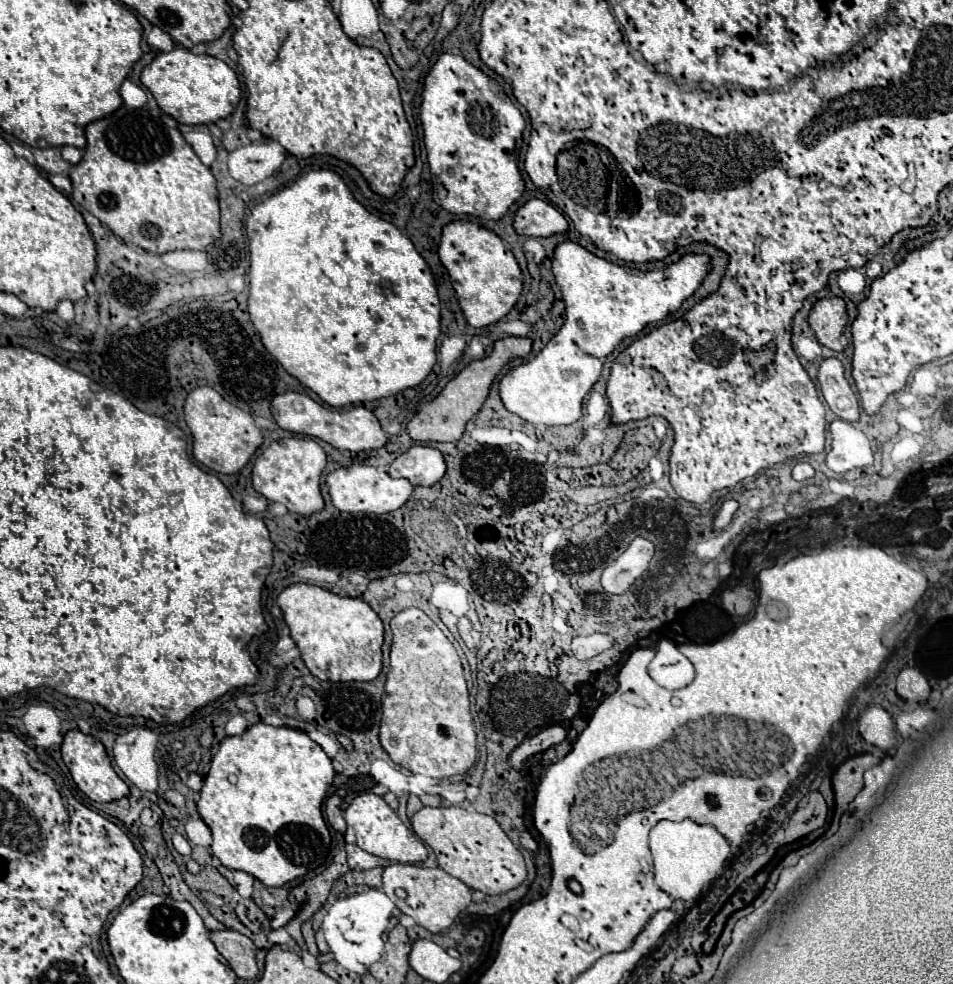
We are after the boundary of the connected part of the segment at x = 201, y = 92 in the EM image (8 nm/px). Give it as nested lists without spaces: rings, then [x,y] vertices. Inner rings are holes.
[[[184,47],[158,53],[154,61],[142,69],[140,81],[154,95],[158,107],[184,125],[216,123],[228,117],[240,101],[240,81],[224,61],[210,55],[194,55]]]

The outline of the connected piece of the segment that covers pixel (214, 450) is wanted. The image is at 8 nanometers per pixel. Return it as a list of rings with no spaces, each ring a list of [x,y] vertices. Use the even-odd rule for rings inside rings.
[[[196,387],[188,393],[184,417],[194,437],[194,459],[218,473],[238,473],[264,441],[262,431],[254,423],[252,415],[224,401],[212,387]]]

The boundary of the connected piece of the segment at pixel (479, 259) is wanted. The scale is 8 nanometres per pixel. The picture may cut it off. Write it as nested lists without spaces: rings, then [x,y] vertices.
[[[450,221],[442,229],[438,243],[438,255],[446,267],[452,287],[456,291],[462,313],[472,327],[486,327],[500,321],[516,305],[522,293],[522,271],[512,255],[506,249],[502,239],[486,229],[478,221]]]

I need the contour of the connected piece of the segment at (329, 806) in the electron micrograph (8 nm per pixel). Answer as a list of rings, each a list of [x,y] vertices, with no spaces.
[[[332,793],[332,795],[326,799],[326,817],[328,817],[330,825],[332,825],[336,831],[344,833],[344,831],[346,831],[346,823],[344,823],[344,819],[342,819],[340,803],[342,803],[340,795],[338,795],[338,793]]]

